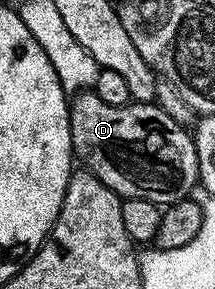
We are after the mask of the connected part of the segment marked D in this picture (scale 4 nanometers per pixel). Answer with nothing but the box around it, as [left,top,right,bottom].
[69,90,199,206]

